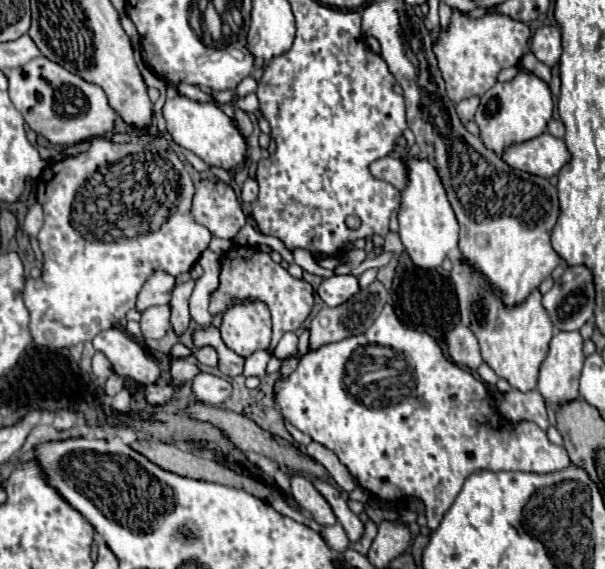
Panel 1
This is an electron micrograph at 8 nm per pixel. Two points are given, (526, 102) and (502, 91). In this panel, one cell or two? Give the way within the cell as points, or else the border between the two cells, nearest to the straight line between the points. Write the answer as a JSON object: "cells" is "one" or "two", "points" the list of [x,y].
{"cells":"one","points":[[510,106]]}

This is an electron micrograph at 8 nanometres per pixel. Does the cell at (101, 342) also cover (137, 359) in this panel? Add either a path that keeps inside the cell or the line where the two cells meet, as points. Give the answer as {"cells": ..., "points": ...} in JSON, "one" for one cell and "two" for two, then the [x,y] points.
{"cells":"one","points":[[119,356]]}

